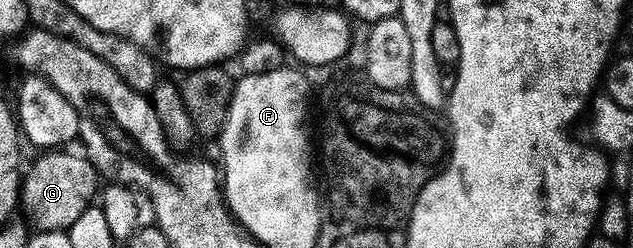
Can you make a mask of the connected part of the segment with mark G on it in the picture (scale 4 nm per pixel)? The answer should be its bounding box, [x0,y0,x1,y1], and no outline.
[20,150,100,231]

